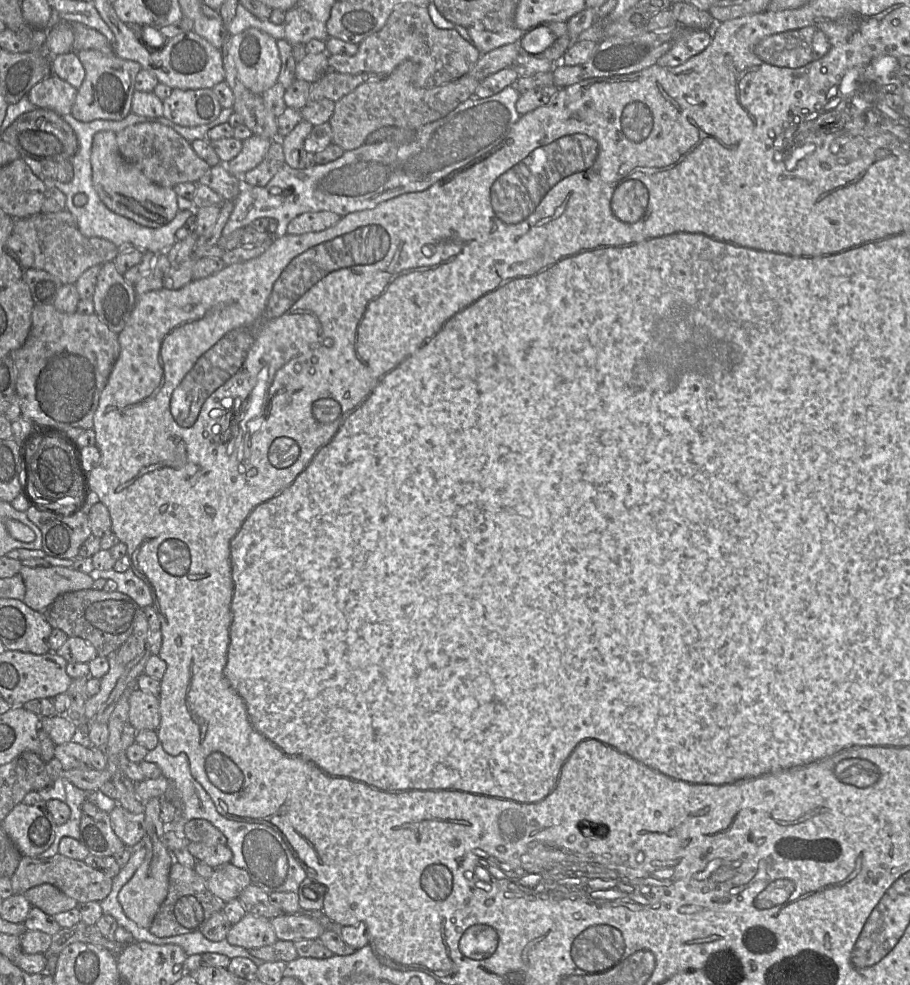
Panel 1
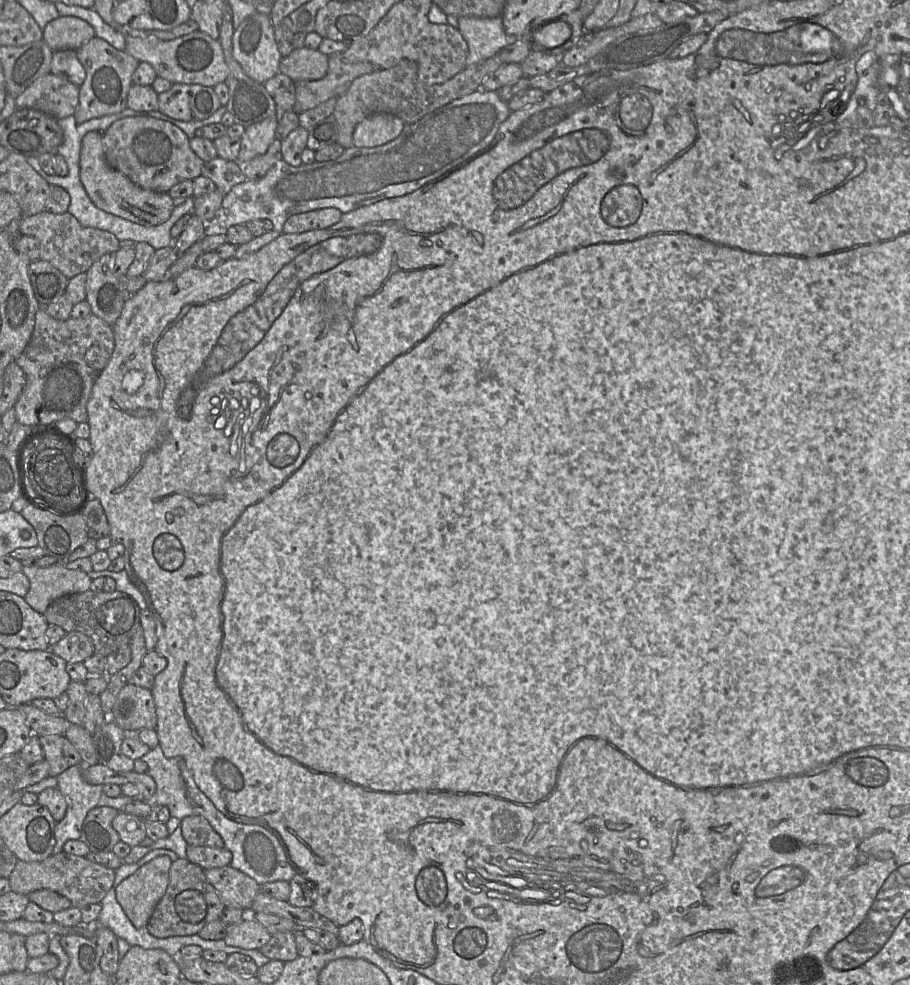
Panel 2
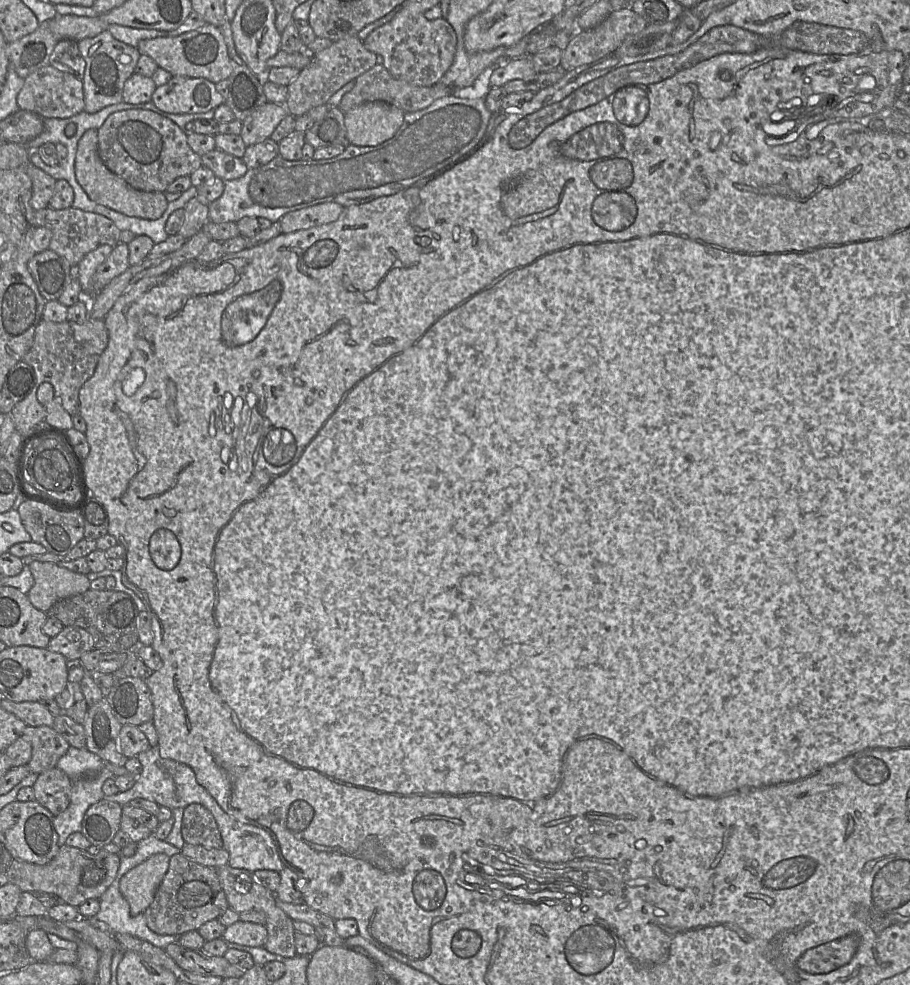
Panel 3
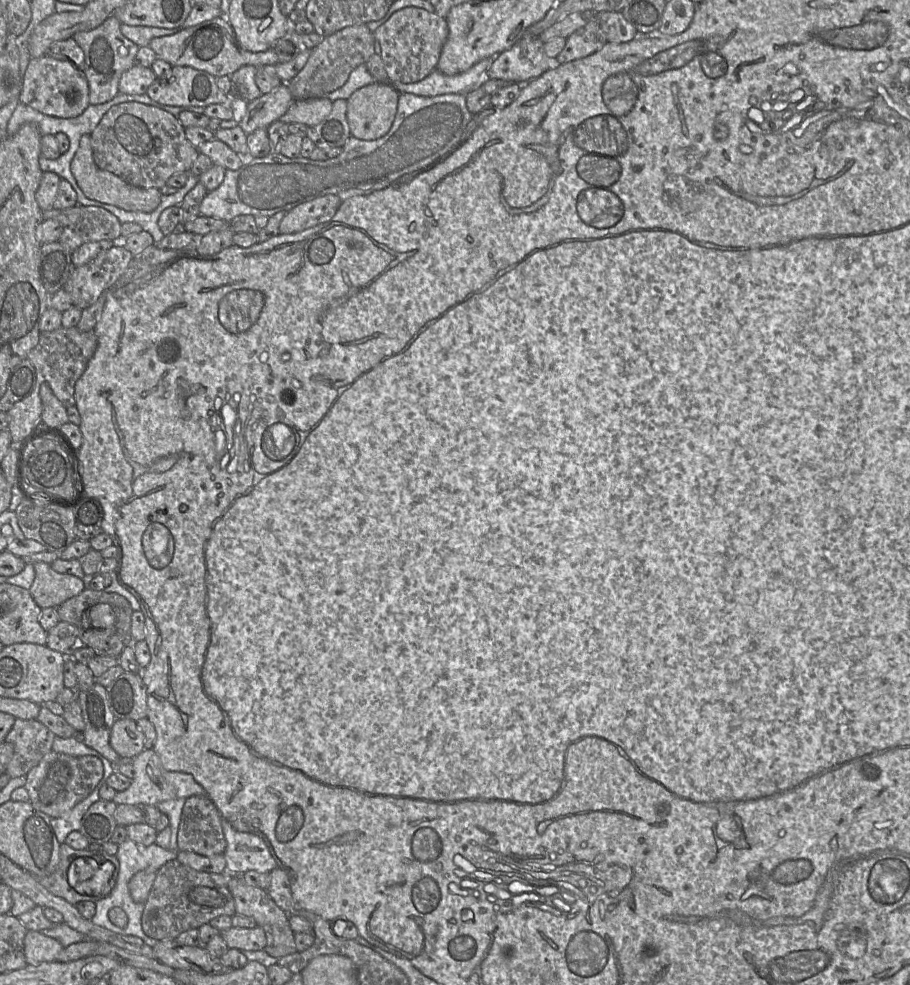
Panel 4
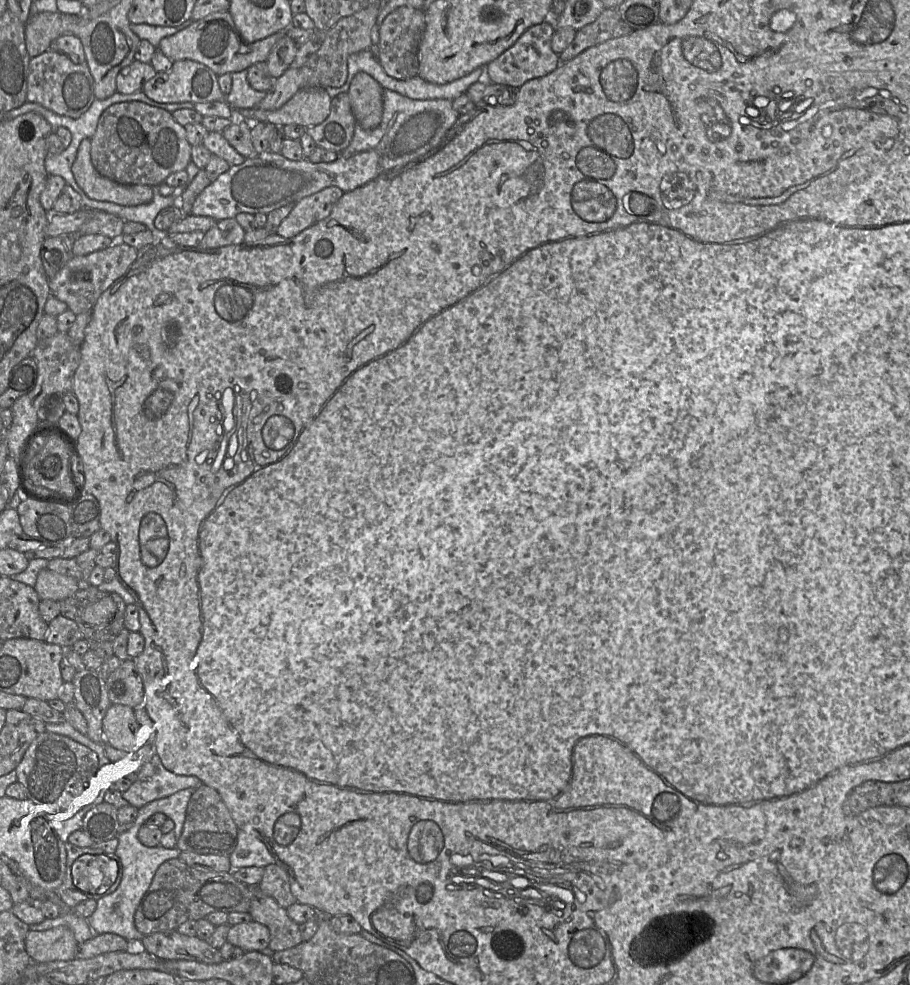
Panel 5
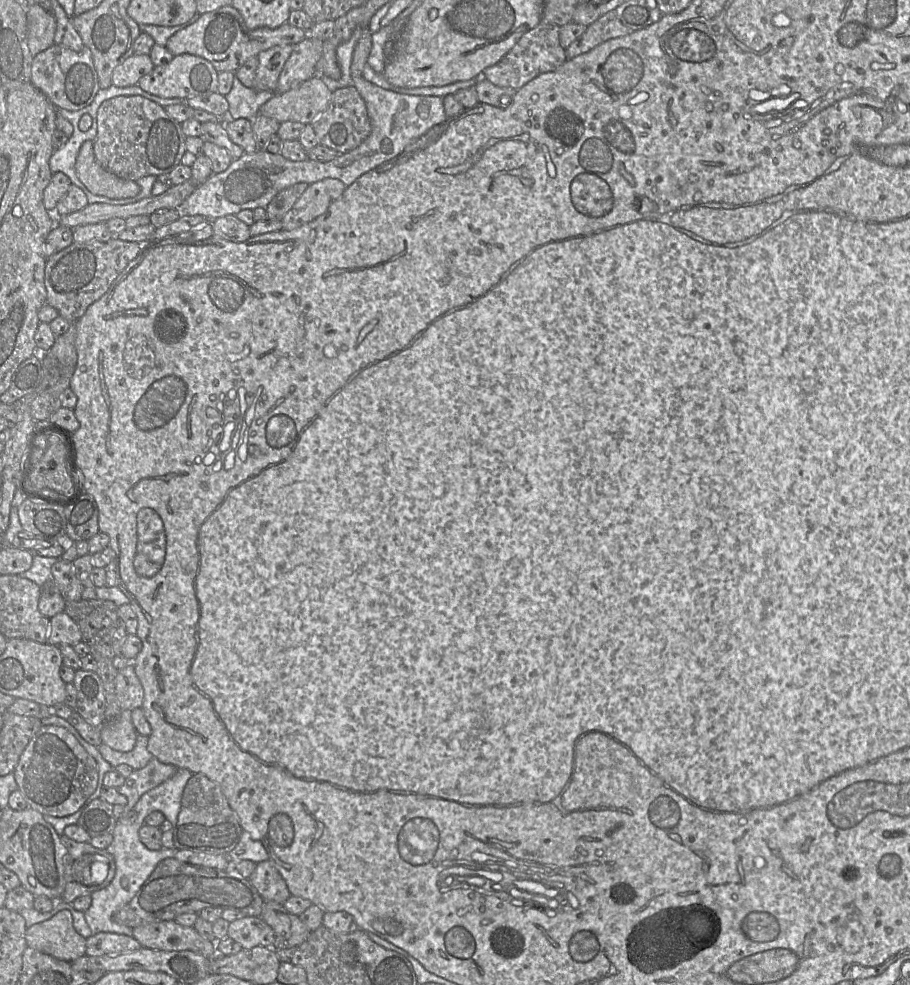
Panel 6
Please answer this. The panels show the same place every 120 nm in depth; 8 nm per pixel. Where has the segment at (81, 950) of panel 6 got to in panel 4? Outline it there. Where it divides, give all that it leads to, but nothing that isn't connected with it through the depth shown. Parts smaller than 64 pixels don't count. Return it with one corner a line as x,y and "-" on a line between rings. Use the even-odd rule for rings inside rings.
27,930
24,938
24,955
27,964
37,965
42,962
57,961
64,947
56,939
39,931

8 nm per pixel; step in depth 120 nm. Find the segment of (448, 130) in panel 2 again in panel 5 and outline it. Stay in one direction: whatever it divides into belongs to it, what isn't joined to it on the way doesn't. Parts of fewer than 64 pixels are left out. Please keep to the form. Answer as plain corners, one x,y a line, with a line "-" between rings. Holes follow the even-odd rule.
384,89
383,115
378,127
366,130
356,121
355,131
349,146
341,151
338,159
332,162
312,163
307,158
295,161
281,153
262,152
245,158
240,165
230,168
213,180
195,199
191,213
196,216
208,216
216,221
235,218
239,213
264,213
278,209
289,203
297,203
304,197
317,193
329,186
337,186
343,192
364,186
383,173
413,162
444,143
444,137
454,125
459,113
448,99
412,99
398,92

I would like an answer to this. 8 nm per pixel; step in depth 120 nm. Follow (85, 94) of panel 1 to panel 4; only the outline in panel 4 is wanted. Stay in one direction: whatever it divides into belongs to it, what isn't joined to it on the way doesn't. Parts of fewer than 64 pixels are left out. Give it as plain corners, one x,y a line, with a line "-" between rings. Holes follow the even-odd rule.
111,15
96,28
79,31
72,37
84,53
84,75
89,86
91,105
103,104
113,99
119,93
121,75
134,65
139,47
121,33
120,27
121,22

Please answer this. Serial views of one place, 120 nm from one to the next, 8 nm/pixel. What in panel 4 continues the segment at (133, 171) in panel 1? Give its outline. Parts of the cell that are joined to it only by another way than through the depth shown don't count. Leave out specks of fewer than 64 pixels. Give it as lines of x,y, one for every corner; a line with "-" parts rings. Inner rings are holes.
84,134
71,162
71,172
84,195
91,200
110,204
126,211
149,213
155,210
161,201
158,188
139,188
133,186
115,174
101,170
94,162
90,134

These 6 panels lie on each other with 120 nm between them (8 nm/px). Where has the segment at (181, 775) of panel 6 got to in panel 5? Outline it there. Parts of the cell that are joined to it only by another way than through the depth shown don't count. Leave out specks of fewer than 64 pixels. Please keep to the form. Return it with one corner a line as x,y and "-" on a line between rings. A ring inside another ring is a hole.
182,789
171,795
153,800
138,809
136,826
145,824
155,812
161,812
173,821
173,832
177,838
182,831
182,825
185,820
187,803
194,789

